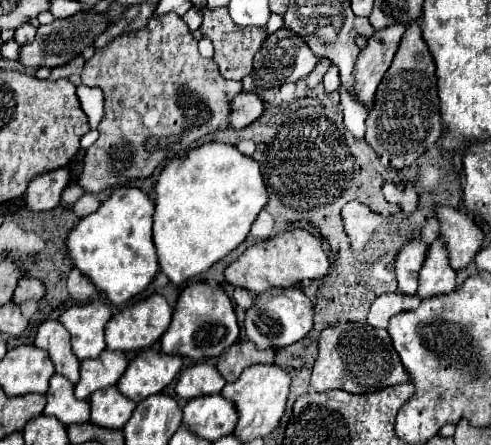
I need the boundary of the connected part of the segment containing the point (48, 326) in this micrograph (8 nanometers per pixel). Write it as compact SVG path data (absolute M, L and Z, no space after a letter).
M46 320L38 326L38 334L34 344L50 354L54 362L56 374L62 374L72 384L78 382L78 366L80 360L74 356L70 346L70 334L58 320Z

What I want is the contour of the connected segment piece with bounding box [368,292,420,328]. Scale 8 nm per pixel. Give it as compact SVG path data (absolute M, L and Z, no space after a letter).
M390 292L390 294L382 294L378 298L374 298L370 312L368 312L368 324L374 328L386 328L388 320L398 314L398 312L406 312L406 310L414 310L420 304L418 296L406 296L406 294L398 294L398 292Z

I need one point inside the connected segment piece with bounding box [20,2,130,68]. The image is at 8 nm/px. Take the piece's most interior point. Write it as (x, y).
(59, 42)

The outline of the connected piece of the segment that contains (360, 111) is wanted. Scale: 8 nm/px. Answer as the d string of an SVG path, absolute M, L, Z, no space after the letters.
M340 90L340 102L343 106L343 120L349 131L358 139L363 139L366 131L365 121L368 109L354 102L347 92Z

